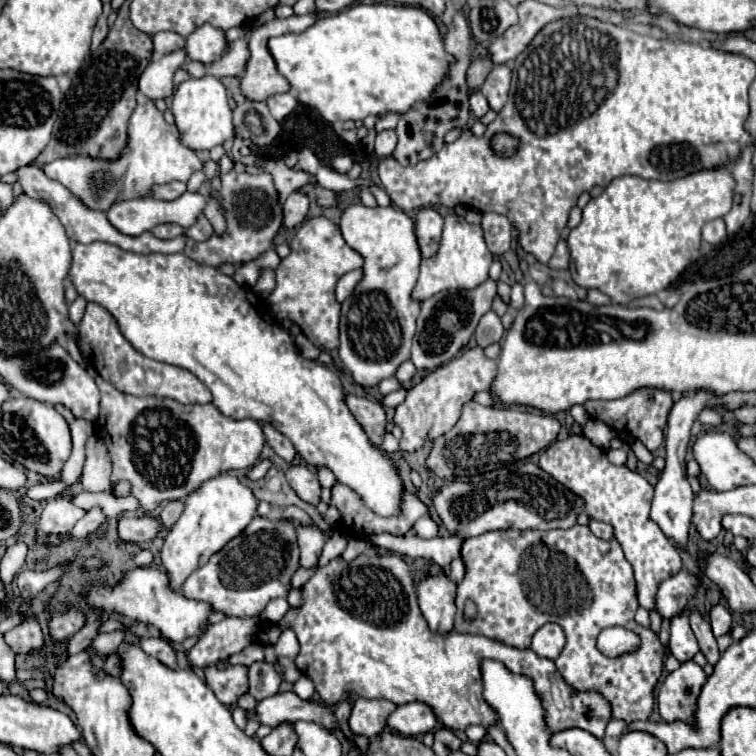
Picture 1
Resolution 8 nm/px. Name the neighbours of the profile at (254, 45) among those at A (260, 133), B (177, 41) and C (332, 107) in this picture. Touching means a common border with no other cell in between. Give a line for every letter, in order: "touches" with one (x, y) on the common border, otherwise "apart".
A: touches (255, 100)
B: apart
C: touches (273, 58)

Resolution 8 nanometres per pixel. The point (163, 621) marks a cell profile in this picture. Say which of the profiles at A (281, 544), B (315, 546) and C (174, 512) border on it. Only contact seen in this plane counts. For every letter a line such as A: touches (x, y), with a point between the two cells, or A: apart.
A: touches (196, 599)
B: apart
C: apart

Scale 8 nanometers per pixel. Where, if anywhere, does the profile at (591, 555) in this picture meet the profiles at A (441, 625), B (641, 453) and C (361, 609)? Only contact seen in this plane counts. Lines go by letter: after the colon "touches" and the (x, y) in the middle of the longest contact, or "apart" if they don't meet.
A: touches (455, 607)
B: apart
C: touches (584, 690)

